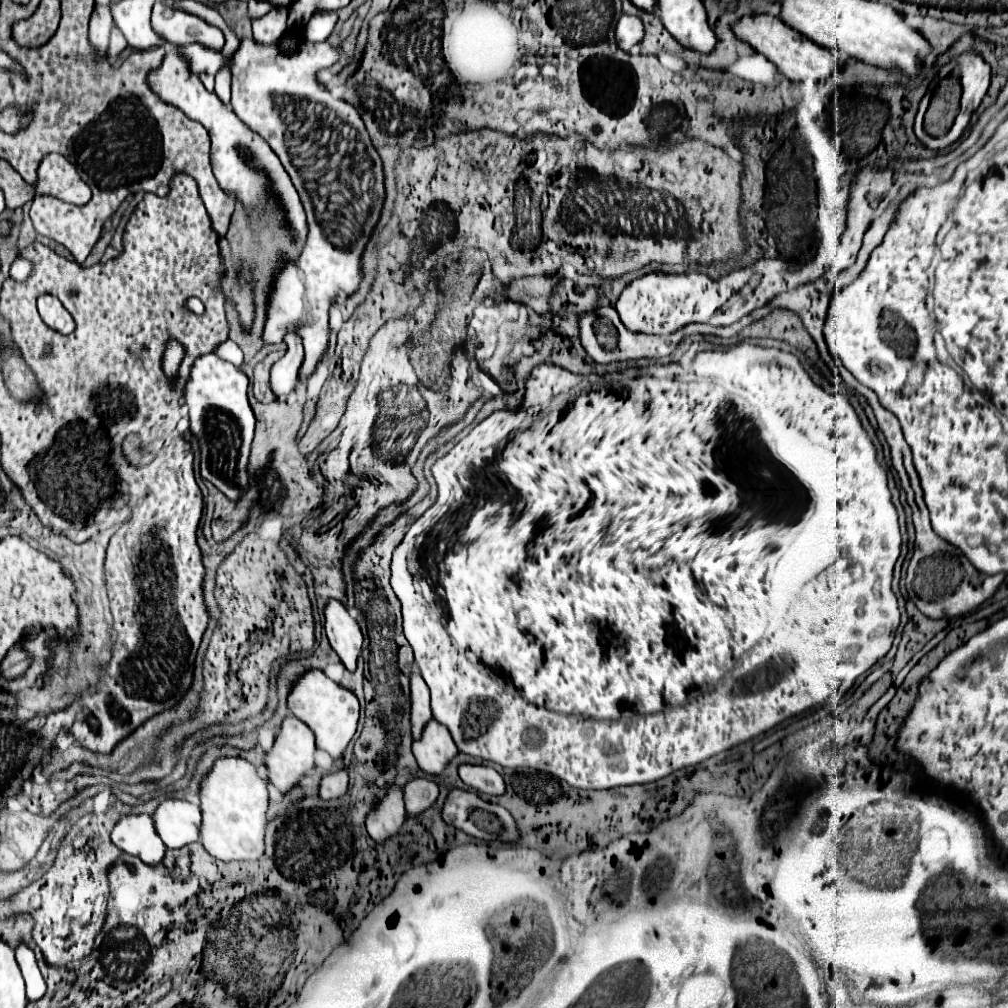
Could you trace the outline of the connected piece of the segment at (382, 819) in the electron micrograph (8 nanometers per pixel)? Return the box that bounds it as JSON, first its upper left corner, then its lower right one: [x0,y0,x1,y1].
[366,789,406,843]

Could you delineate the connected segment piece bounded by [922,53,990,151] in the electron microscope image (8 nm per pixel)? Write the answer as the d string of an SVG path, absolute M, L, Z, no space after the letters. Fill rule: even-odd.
M966 53L958 59L958 67L952 67L952 75L958 77L960 87L962 87L962 97L960 97L960 111L954 119L954 125L948 129L944 137L936 137L932 141L922 141L932 151L940 151L950 147L954 141L962 137L966 131L972 113L978 109L982 97L986 95L986 89L990 85L990 67L982 61L982 57L976 57L972 53Z

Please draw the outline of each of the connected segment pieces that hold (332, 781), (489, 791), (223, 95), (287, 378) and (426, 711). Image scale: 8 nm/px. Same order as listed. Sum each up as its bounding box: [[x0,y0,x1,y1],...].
[[320,771,348,801],[458,765,504,797],[216,71,230,105],[270,333,302,397],[412,673,432,741]]

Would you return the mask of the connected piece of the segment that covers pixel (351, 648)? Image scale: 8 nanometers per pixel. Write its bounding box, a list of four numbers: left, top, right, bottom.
[324,599,364,671]

